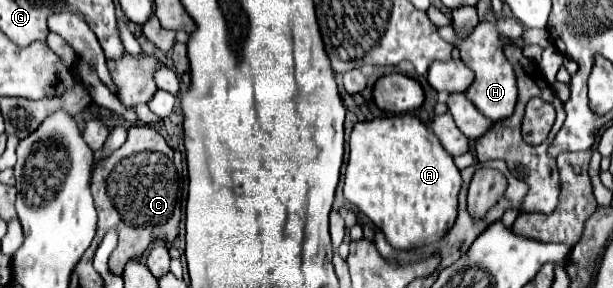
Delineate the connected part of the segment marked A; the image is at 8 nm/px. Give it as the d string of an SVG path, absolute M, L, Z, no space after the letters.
M412 115L356 123L350 135L344 195L380 227L394 249L418 249L440 241L458 215L462 177L438 137Z

